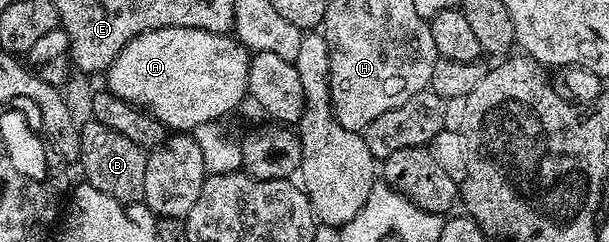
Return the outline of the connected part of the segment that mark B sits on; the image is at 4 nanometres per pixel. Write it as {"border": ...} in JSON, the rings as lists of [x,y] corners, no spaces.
{"border":[[[89,118],[81,124],[81,155],[79,165],[85,171],[84,179],[95,190],[111,194],[121,204],[140,204],[144,201],[144,183],[148,155],[146,149],[131,138],[123,138],[119,130],[111,130],[98,120]]]}

